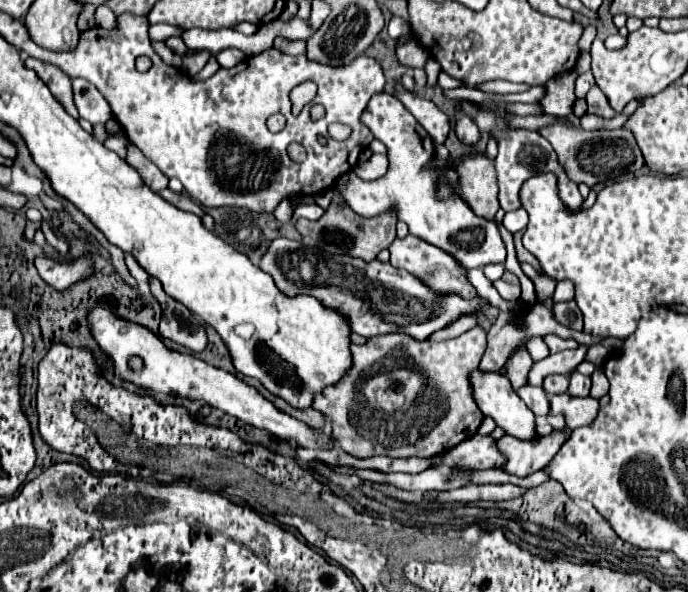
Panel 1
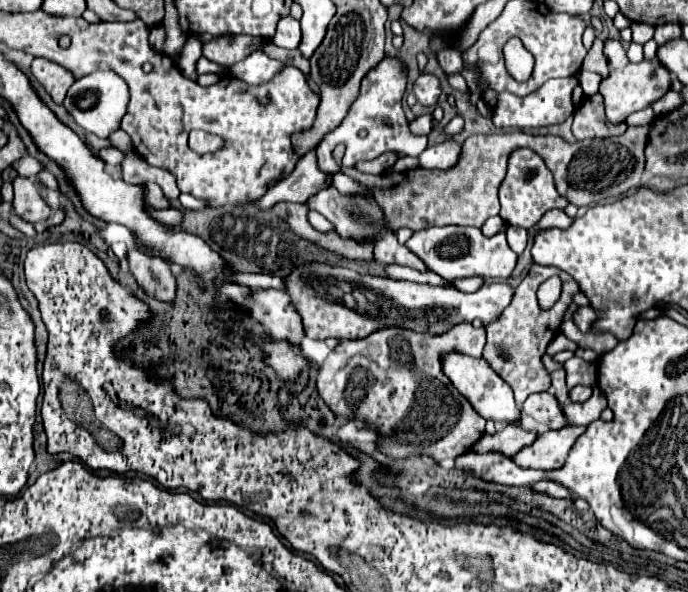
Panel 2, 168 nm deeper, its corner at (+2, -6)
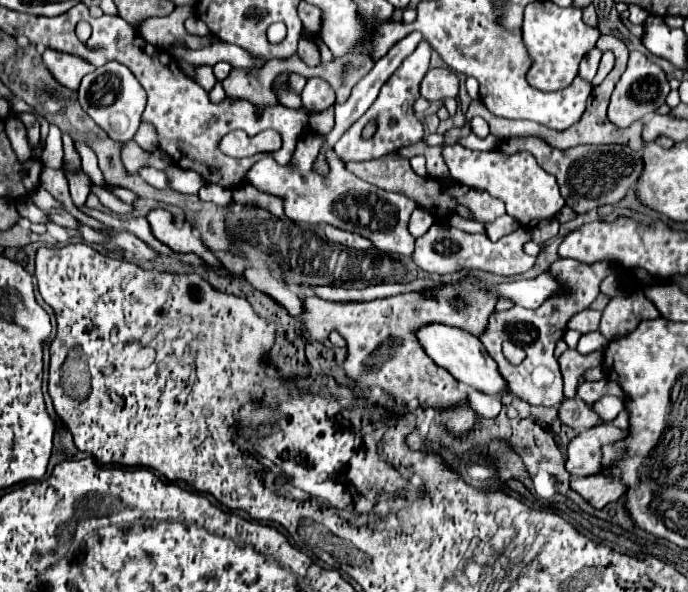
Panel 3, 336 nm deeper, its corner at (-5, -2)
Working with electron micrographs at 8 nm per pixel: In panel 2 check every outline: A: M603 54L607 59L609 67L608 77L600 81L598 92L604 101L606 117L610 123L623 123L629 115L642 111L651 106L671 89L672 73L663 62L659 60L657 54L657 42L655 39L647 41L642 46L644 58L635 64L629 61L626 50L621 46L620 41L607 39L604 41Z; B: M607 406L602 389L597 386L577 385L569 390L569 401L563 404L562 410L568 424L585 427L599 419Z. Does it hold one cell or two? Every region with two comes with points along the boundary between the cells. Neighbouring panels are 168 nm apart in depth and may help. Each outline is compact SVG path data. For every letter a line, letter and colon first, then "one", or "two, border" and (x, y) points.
A: one
B: two, border (593, 387), (590, 395), (582, 402), (569, 401)

